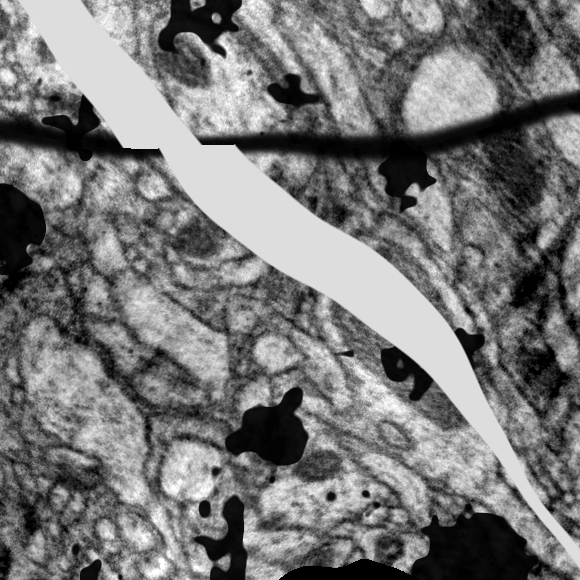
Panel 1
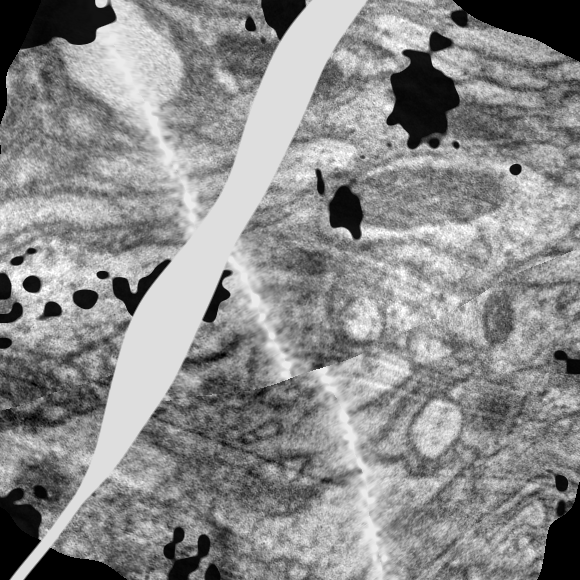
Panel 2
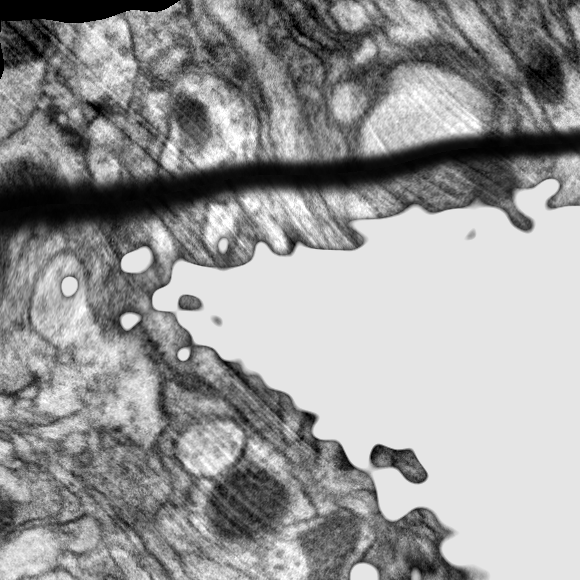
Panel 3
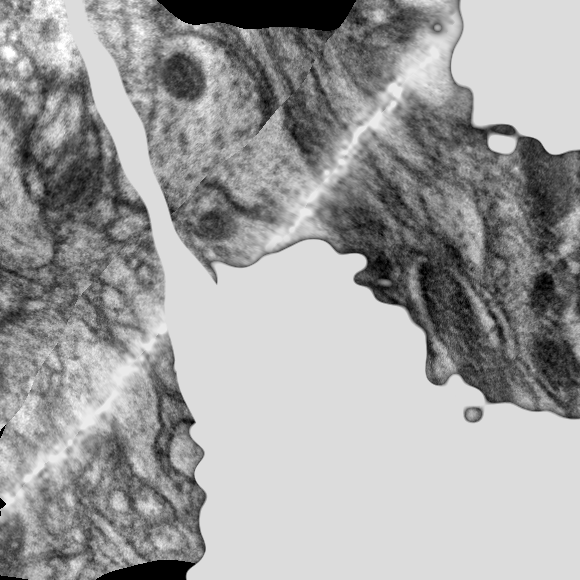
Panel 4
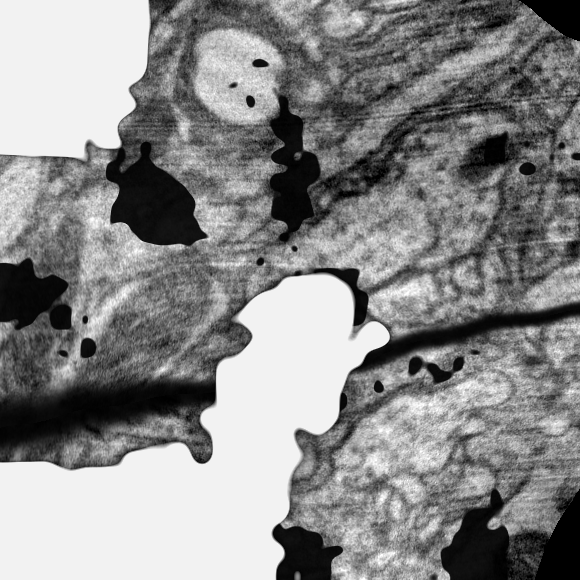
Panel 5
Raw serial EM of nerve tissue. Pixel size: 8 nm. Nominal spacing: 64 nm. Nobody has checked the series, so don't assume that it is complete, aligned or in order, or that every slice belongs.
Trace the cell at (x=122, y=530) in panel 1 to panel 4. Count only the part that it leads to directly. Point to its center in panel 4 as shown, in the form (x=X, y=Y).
(x=145, y=503)

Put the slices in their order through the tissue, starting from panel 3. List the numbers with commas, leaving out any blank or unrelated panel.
3, 5, 2, 4, 1

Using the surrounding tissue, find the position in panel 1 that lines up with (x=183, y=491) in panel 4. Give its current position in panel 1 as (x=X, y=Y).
(x=173, y=518)

